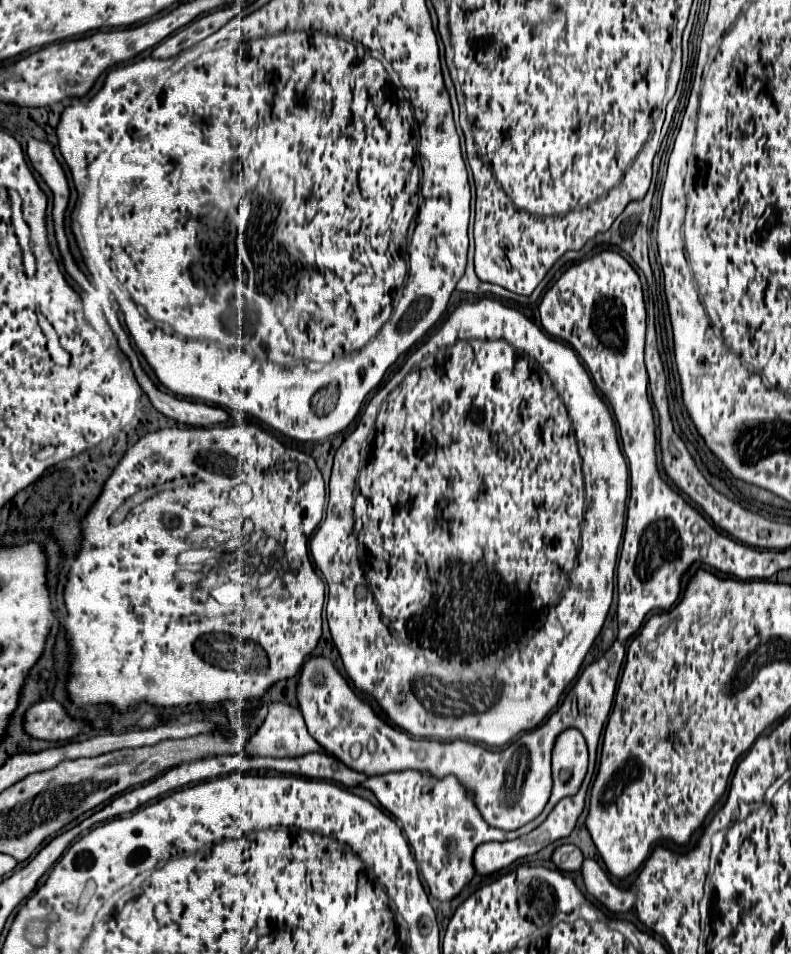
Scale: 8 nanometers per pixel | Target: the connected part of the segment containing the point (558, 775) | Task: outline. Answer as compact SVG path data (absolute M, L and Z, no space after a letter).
M574 727L564 729L554 743L552 749L552 795L548 805L544 807L544 811L532 821L526 823L524 827L516 829L516 837L530 833L532 829L536 829L546 817L548 813L554 809L554 805L562 799L568 797L572 793L576 793L576 789L580 787L584 775L588 769L588 749L586 749L586 741L582 737L582 733Z

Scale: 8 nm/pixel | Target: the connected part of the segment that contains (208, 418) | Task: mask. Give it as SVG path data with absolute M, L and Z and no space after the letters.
M108 311L104 313L106 315L106 321L110 325L110 329L114 331L116 339L118 339L118 345L120 349L124 351L124 355L128 357L130 365L132 365L132 371L142 387L142 391L150 397L150 403L160 411L164 413L166 417L174 419L174 421L180 421L180 423L186 423L186 425L192 425L192 427L210 427L210 425L216 425L216 423L224 423L228 419L226 411L222 407L212 407L212 405L206 405L206 403L196 403L196 401L186 401L186 399L178 399L174 395L166 395L166 393L160 393L158 387L150 381L150 377L142 371L140 367L140 361L134 353L134 349L130 347L130 341L128 341L128 335L124 333L124 329L120 327L120 321L118 321L118 315L116 311Z

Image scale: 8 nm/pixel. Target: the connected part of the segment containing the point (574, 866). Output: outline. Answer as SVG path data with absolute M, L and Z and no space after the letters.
M560 845L554 849L552 853L552 863L560 869L560 871L578 871L582 865L582 853L576 845Z

